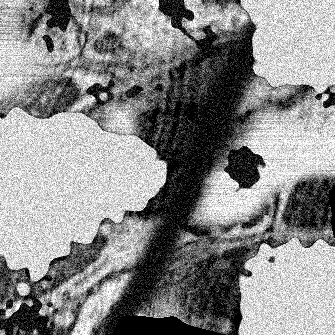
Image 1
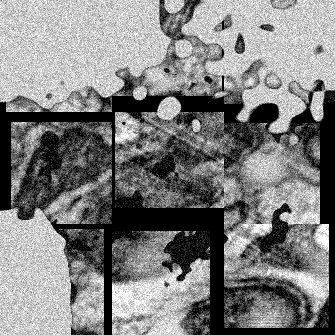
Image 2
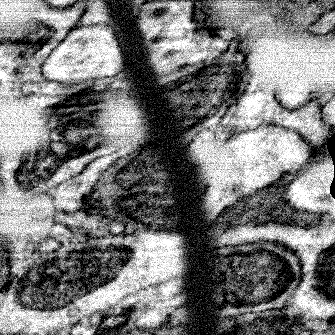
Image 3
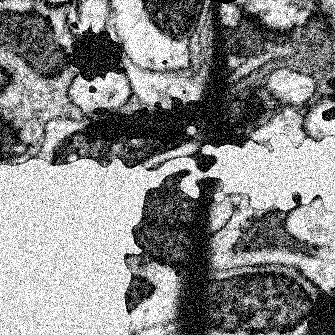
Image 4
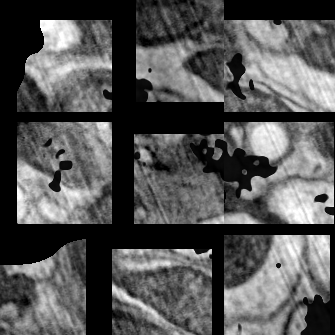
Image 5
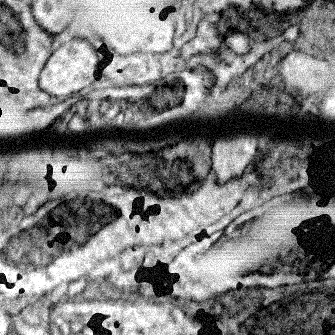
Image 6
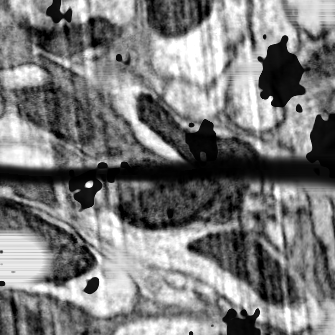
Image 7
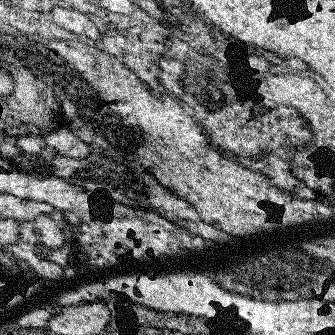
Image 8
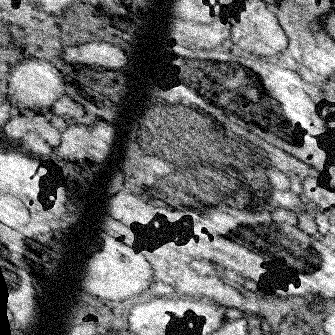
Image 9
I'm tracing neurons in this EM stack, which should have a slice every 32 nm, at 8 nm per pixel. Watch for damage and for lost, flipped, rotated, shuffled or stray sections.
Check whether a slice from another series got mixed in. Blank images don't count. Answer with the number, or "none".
8

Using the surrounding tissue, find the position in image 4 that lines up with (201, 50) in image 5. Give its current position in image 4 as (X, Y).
(139, 275)

